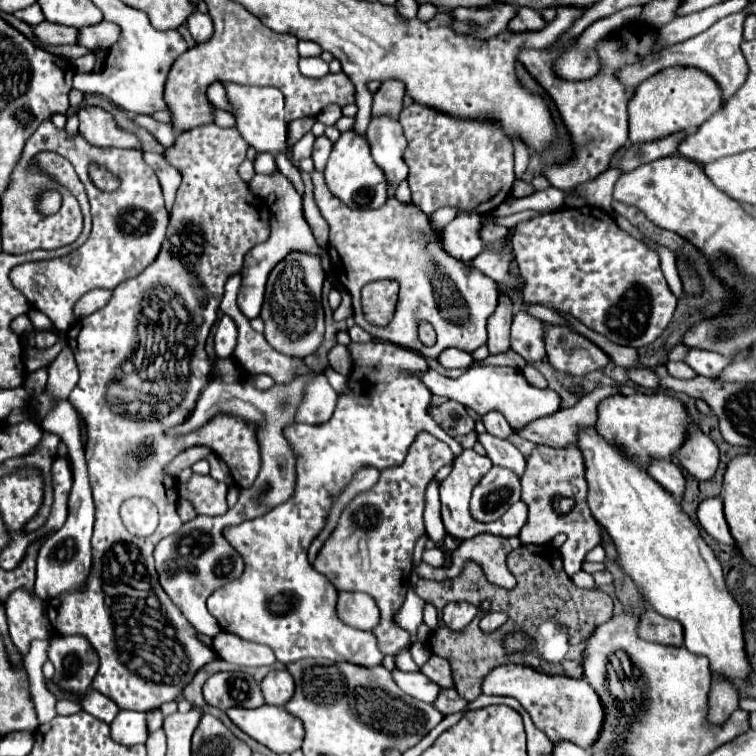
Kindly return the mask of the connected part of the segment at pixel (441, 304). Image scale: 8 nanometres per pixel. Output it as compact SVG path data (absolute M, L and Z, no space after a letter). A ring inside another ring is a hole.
M313 171L311 179L313 179L313 187L315 187L315 203L321 209L323 219L331 227L327 253L329 253L329 259L331 259L331 265L333 265L333 273L335 273L337 281L341 285L345 285L345 289L351 295L352 307L355 311L355 323L359 327L363 327L375 339L393 341L395 345L407 347L411 351L419 351L425 357L437 357L447 347L455 347L455 349L471 353L477 347L481 347L483 343L487 343L487 319L497 309L499 285L493 279L489 279L487 275L483 275L481 271L471 269L467 263L461 263L457 259L449 259L449 255L445 255L445 251L441 249L439 239L437 239L437 231L429 225L427 215L417 211L415 205L409 205L409 207L401 205L397 199L387 199L387 203L383 207L373 209L373 211L351 211L337 197L333 197L329 193L329 189L323 181L323 173ZM377 279L397 279L399 285L401 285L395 308L395 317L387 327L369 325L363 317L361 289L363 285L367 285L371 281L377 281ZM421 321L431 323L435 333L437 333L437 343L433 347L425 347L417 337L417 327L419 327Z

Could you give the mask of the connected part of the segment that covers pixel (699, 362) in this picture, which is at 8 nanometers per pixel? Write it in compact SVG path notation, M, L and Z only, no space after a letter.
M689 349L685 355L685 363L703 377L717 377L733 359L717 353L709 353L703 349Z

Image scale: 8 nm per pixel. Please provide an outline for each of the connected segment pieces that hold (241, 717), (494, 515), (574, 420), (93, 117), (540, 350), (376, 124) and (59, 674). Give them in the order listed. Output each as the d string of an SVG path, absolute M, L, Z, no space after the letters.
M261 705L257 709L233 707L229 719L251 739L269 747L273 753L293 753L303 743L303 725L283 707Z
M493 467L473 489L471 515L477 521L499 519L513 503L519 501L519 479L513 471Z
M597 387L593 393L579 399L571 409L561 409L557 415L547 415L545 419L537 419L533 427L525 431L517 431L521 437L549 447L569 447L579 445L579 433L591 429L597 419L597 403L613 393L619 393L619 387Z
M83 107L78 111L79 132L92 145L136 149L136 136L117 127L113 117L101 107Z
M527 307L517 313L511 325L511 349L527 363L545 359L543 323L527 312Z
M371 117L369 129L367 129L367 141L375 163L385 173L387 197L395 197L399 183L407 179L407 165L403 161L407 141L403 137L399 121Z
M55 635L49 645L49 661L55 667L51 683L57 685L63 693L83 695L99 667L97 653L85 637L63 637Z

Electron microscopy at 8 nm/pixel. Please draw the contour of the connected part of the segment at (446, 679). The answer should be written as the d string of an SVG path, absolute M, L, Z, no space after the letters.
M431 657L425 665L423 665L423 673L429 681L437 683L439 687L453 687L453 679L451 679L451 671L449 671L449 663L441 657Z

